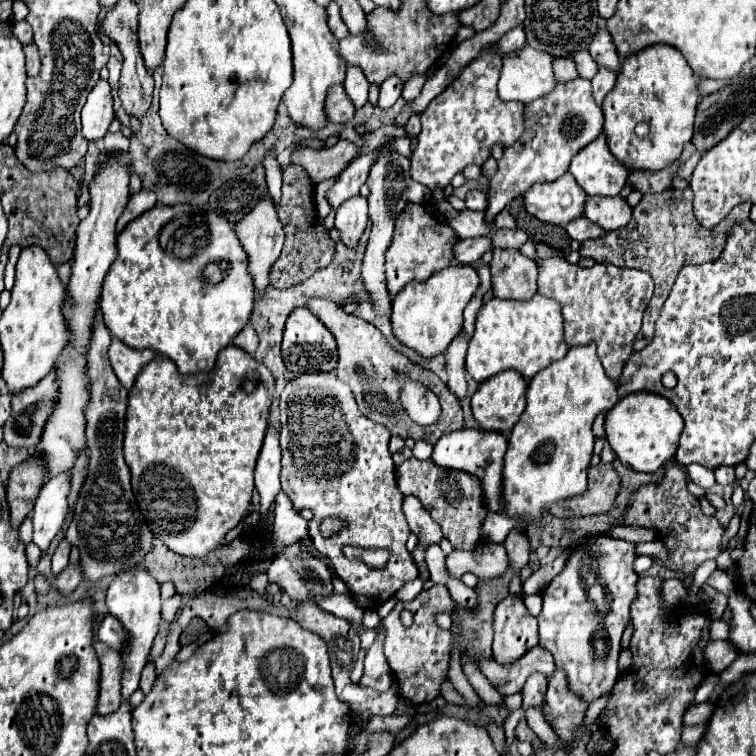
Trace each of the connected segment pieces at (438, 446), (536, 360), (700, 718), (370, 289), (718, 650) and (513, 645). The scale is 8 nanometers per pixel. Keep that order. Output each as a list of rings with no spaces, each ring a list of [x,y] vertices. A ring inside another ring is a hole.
[[[462,428],[462,430],[456,430],[452,434],[444,434],[434,444],[432,460],[444,468],[456,468],[456,470],[476,474],[484,482],[484,494],[486,494],[488,510],[500,512],[500,502],[496,502],[496,498],[500,496],[500,470],[502,470],[504,454],[506,454],[506,436],[502,432]]]
[[[536,294],[528,302],[492,298],[476,316],[476,330],[466,354],[466,370],[476,382],[484,382],[504,370],[516,370],[530,380],[542,368],[562,360],[566,352],[568,346],[562,332],[562,310],[556,300],[542,294]]]
[[[700,702],[700,704],[692,704],[686,714],[684,714],[684,726],[698,726],[698,724],[706,724],[708,718],[712,716],[712,704],[710,702]]]
[[[390,138],[388,142],[382,144],[382,150],[378,152],[370,174],[368,174],[368,188],[370,188],[370,196],[368,196],[368,204],[370,204],[370,222],[372,222],[372,230],[370,230],[370,240],[364,252],[364,262],[362,262],[362,278],[364,278],[364,288],[370,296],[372,308],[378,316],[390,316],[392,310],[392,298],[390,292],[386,288],[386,274],[384,274],[384,254],[394,238],[394,224],[396,218],[402,214],[406,202],[424,202],[426,194],[430,192],[424,184],[414,182],[410,176],[410,160],[400,156],[392,146],[394,146],[396,138]]]
[[[718,640],[718,642],[712,642],[712,646],[708,646],[708,664],[714,672],[720,674],[738,658],[738,654],[740,652],[730,640]]]
[[[508,594],[494,612],[494,660],[500,664],[516,662],[536,644],[538,626],[536,618],[524,606],[524,596]]]

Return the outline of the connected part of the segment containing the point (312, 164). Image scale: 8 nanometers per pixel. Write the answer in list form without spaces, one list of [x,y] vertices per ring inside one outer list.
[[[340,140],[336,146],[332,148],[324,148],[324,150],[312,150],[308,146],[298,146],[292,152],[292,164],[302,166],[310,180],[314,184],[328,180],[336,174],[340,174],[348,162],[352,162],[358,156],[358,148],[352,142]]]

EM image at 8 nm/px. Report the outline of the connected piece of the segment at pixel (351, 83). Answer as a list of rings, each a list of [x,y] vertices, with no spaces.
[[[348,66],[344,88],[346,88],[348,96],[352,98],[352,102],[356,104],[356,108],[366,104],[366,100],[368,100],[368,86],[370,84],[368,84],[362,68],[360,66]]]

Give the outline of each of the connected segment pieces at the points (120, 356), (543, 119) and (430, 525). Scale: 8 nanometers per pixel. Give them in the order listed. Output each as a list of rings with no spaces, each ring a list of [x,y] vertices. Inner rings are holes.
[[[118,338],[112,340],[112,346],[108,350],[108,356],[110,356],[110,364],[120,380],[120,384],[130,390],[140,374],[140,370],[154,360],[156,352],[152,350],[134,350],[130,346],[126,346],[124,342],[120,342]]]
[[[576,78],[566,84],[558,84],[548,98],[538,98],[526,104],[526,130],[520,142],[504,150],[504,158],[498,162],[498,172],[488,180],[488,210],[486,218],[494,220],[516,196],[526,194],[536,182],[554,182],[568,172],[570,160],[588,146],[604,130],[604,116],[596,106],[590,90],[590,80]]]
[[[404,496],[402,510],[404,510],[404,516],[406,516],[406,522],[408,522],[410,530],[418,536],[418,546],[412,552],[412,556],[416,560],[418,570],[420,570],[420,576],[428,578],[430,574],[428,574],[428,568],[424,564],[424,548],[430,546],[430,544],[438,544],[442,540],[442,530],[432,520],[432,516],[426,512],[426,508],[420,504],[418,498]]]

